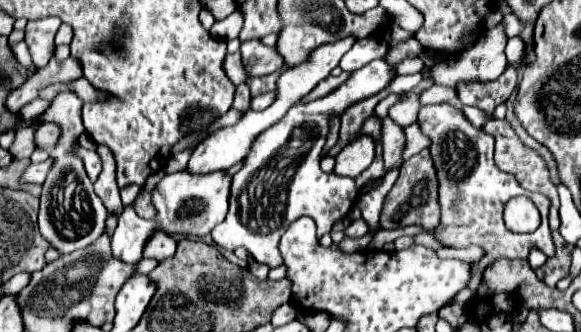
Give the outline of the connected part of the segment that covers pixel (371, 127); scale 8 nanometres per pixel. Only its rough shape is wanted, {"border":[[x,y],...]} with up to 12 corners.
{"border":[[376,115],[366,119],[360,133],[374,139],[380,137],[380,119]]}

